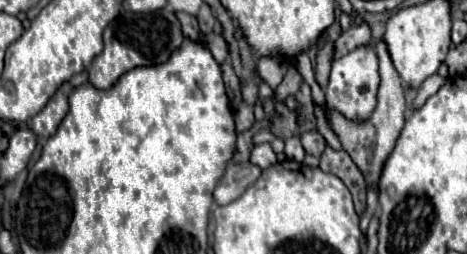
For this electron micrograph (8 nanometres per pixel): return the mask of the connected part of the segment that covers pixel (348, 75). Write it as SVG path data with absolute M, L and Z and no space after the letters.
M362 45L332 63L330 79L324 89L326 103L330 109L342 113L342 117L346 117L348 121L366 121L366 117L370 117L378 101L378 85L380 85L380 77L378 77L376 51L370 45Z

